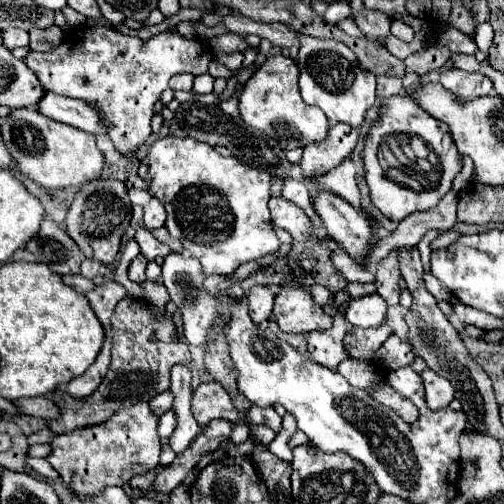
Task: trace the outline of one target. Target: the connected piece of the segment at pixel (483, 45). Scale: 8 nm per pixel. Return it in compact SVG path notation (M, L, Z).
M479 24L479 26L477 26L475 42L477 42L479 50L481 50L483 54L487 54L485 62L489 62L489 48L491 48L491 44L493 44L493 36L495 36L495 34L493 34L491 24Z

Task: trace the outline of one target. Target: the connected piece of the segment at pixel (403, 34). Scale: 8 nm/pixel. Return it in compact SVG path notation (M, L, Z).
M399 20L391 22L390 30L392 35L404 42L411 42L415 36L414 30Z

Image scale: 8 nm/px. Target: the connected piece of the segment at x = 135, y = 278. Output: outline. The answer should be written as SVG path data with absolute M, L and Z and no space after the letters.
M137 254L131 264L129 264L129 280L131 282L143 282L145 280L145 266L147 266L147 258L143 254Z

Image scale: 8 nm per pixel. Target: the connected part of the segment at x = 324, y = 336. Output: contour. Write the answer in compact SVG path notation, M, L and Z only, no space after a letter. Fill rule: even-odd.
M337 312L333 315L333 325L329 330L305 334L307 354L313 362L319 362L327 368L337 368L339 362L349 358L345 344L343 344L343 338L347 332L346 322L346 315Z

